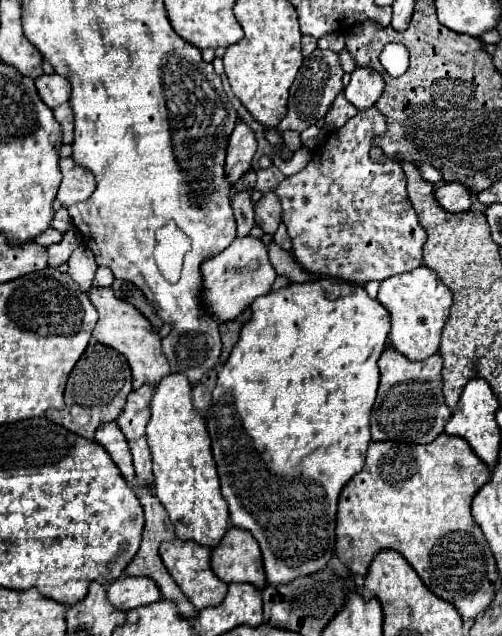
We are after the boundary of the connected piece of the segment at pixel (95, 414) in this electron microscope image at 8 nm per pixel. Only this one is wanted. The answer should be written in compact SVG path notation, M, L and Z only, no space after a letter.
M91 338L87 352L79 358L79 362L75 364L75 368L67 380L65 410L63 412L47 412L47 418L51 422L61 424L67 430L83 436L83 438L87 438L87 440L93 440L95 430L101 424L113 422L119 418L131 390L133 390L131 368L127 364L127 358L123 354L119 354L117 350L103 346L95 338Z

